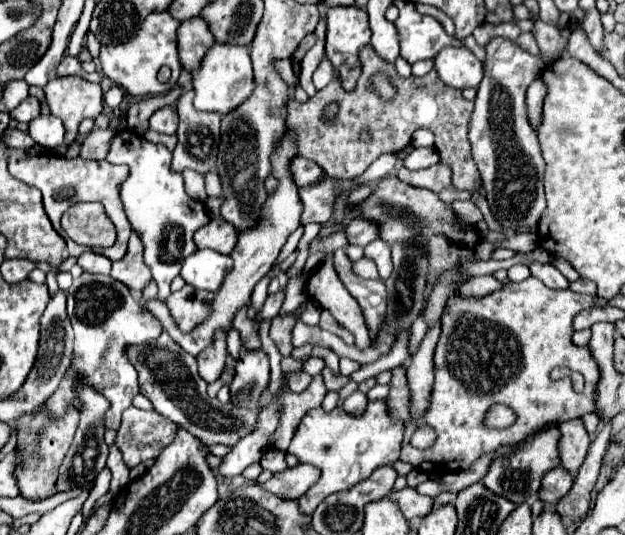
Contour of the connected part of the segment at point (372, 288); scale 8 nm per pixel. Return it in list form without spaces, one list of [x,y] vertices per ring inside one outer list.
[[[344,250],[334,252],[334,268],[336,268],[342,284],[358,300],[358,304],[364,312],[367,327],[370,328],[370,338],[373,344],[378,326],[382,324],[384,314],[386,314],[386,306],[388,306],[384,282],[382,280],[364,280],[360,276],[356,276],[352,270],[352,262]]]

